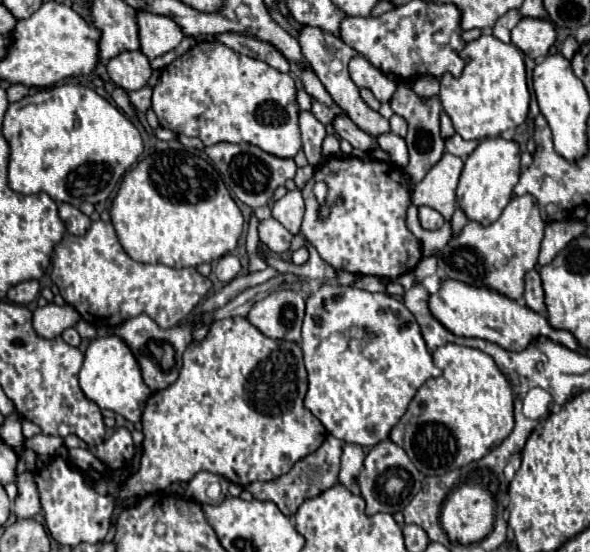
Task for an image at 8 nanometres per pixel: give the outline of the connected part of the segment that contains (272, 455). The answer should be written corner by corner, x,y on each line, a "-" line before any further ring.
245,317
215,321
201,343
191,343
183,353
179,379
163,391
149,397
143,411
143,455
139,469
123,481
111,523
117,523
129,497
143,497
163,491
171,483
189,481
199,471
225,477
231,483
247,487
253,481
273,481
285,475
301,457
317,451
327,437
319,419
303,407
307,393
307,371
301,347
283,339
269,339

